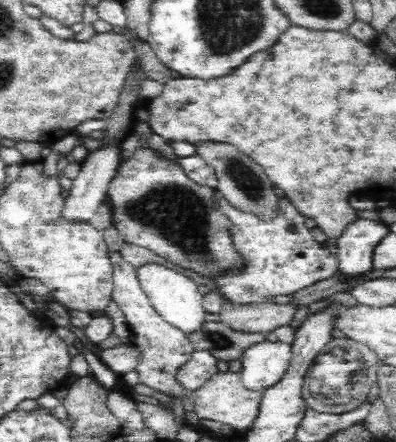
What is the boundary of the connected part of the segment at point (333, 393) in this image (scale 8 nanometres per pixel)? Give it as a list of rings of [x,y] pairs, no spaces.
[[[334,338],[322,348],[303,378],[300,397],[305,407],[328,414],[344,414],[360,408],[360,404],[368,401],[372,386],[376,386],[379,361],[375,352],[367,346],[350,338]]]

